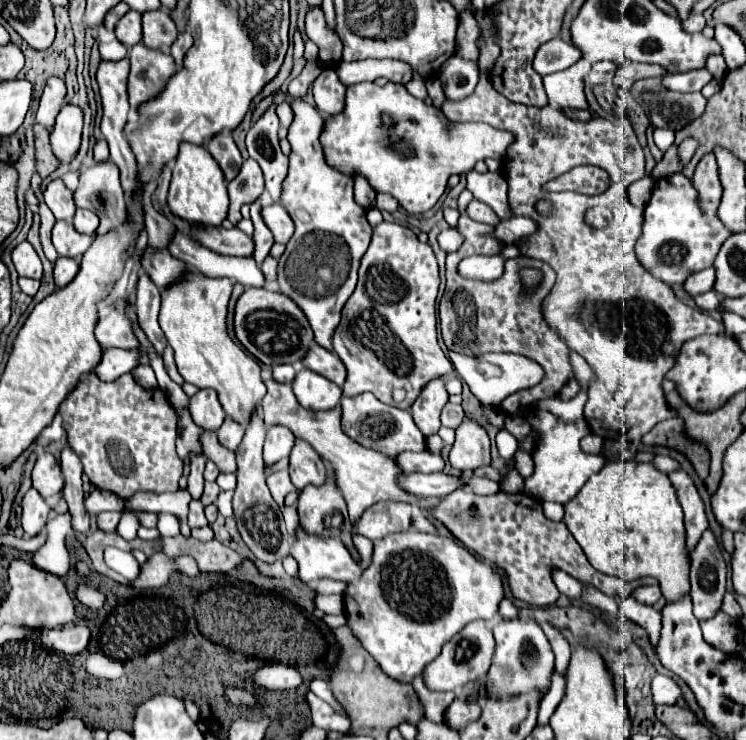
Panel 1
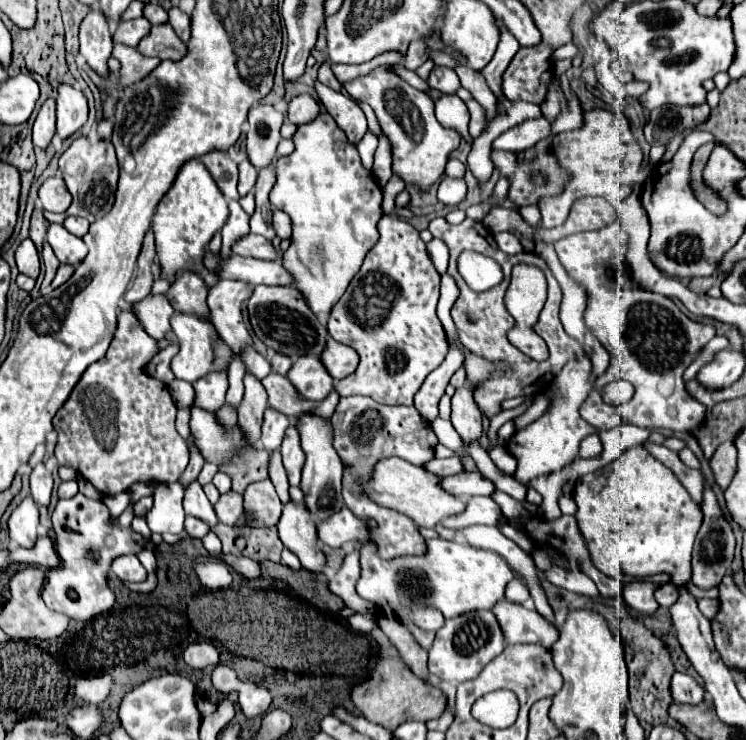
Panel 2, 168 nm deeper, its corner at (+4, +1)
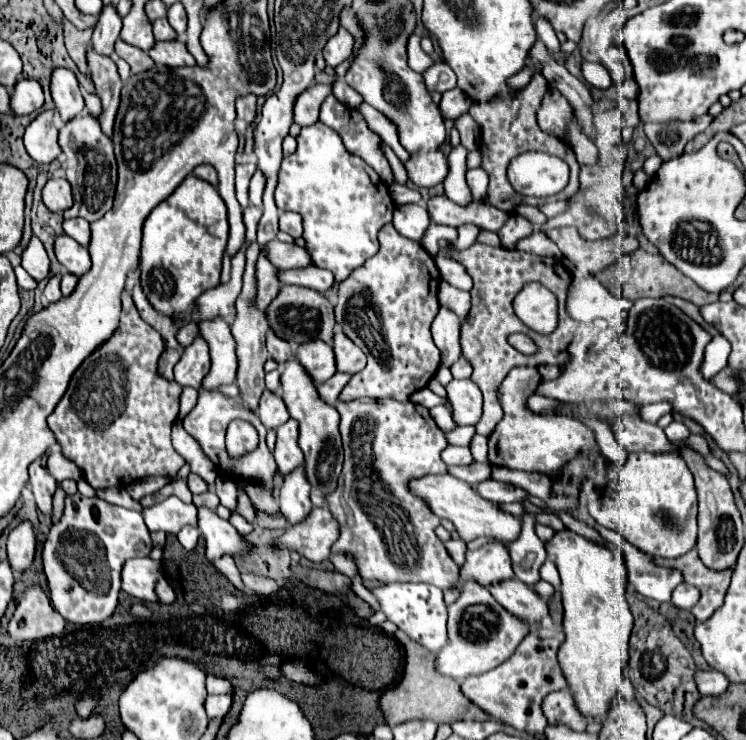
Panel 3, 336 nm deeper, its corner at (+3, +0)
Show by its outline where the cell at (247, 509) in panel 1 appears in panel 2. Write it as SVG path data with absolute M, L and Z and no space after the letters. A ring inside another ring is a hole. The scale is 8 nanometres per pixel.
M245 373L243 383L245 383L243 403L239 403L239 409L237 409L239 427L243 429L247 441L255 445L259 441L263 413L267 409L267 391L261 385L261 381L255 379L251 373Z

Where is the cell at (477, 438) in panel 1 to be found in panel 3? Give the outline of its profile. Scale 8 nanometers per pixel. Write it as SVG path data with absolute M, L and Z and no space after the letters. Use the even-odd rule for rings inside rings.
M452 380L446 392L456 426L474 426L482 416L482 392L472 386L472 380Z

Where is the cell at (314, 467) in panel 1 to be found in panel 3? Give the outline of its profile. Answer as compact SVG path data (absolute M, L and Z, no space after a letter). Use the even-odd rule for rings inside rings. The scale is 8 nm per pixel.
M290 418L286 424L278 428L278 440L274 450L274 458L282 474L290 474L292 470L304 464L304 456L296 440L298 440L298 428L296 428L296 422Z

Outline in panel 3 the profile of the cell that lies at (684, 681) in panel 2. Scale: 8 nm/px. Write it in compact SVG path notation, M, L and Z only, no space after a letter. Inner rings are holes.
M698 670L696 672L696 686L698 686L700 696L714 696L714 694L720 694L726 690L728 680L720 672Z

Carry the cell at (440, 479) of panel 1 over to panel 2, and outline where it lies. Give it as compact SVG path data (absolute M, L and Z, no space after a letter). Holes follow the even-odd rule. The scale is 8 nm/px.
M479 471L475 473L461 473L461 475L453 475L453 477L445 477L441 479L443 489L447 489L451 495L493 495L495 485L493 481L485 479Z

